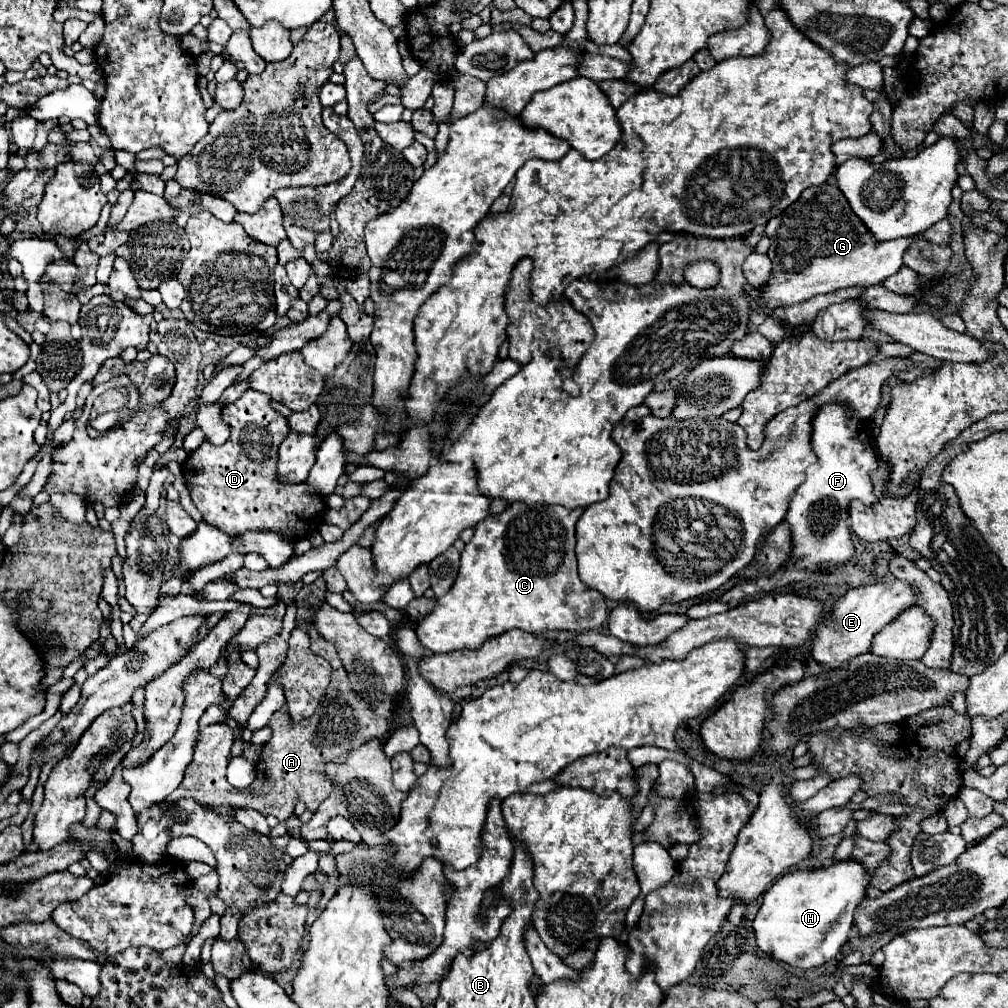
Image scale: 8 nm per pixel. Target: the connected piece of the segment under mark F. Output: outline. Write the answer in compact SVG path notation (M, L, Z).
M828 405L826 409L814 417L812 423L812 447L818 455L818 461L806 469L806 481L796 489L786 521L792 527L792 539L794 539L794 555L798 559L796 567L818 567L822 563L846 563L854 555L854 545L850 539L850 519L848 519L848 503L850 499L860 499L866 505L874 505L874 493L872 493L872 479L870 471L878 467L876 453L870 443L870 437L860 429L860 423L850 419L840 405Z

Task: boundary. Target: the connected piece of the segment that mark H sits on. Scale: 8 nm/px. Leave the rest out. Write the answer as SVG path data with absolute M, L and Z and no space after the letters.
M840 861L826 869L818 871L794 871L780 877L762 899L762 905L754 917L754 937L756 945L762 953L798 969L820 967L822 963L834 959L842 945L848 941L848 931L852 929L854 909L866 897L866 887L870 883L870 875L856 861Z

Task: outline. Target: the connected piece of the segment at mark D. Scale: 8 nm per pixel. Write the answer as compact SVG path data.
M248 389L238 401L222 409L222 419L230 427L230 439L220 447L204 441L182 465L184 481L204 521L228 535L242 535L246 531L278 531L288 539L296 539L298 531L302 531L302 537L308 537L322 525L326 509L324 499L308 493L306 483L282 487L272 481L274 467L278 465L278 447L290 433L286 417L270 407L268 395Z

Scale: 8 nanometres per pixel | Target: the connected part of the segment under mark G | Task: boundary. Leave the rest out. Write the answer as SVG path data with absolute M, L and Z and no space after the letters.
M830 183L806 189L798 203L792 203L782 215L768 221L766 235L770 239L768 257L772 261L772 277L758 291L762 305L770 309L802 303L814 295L852 285L880 285L904 265L902 255L914 241L910 237L874 243L870 231L858 221L842 191Z

